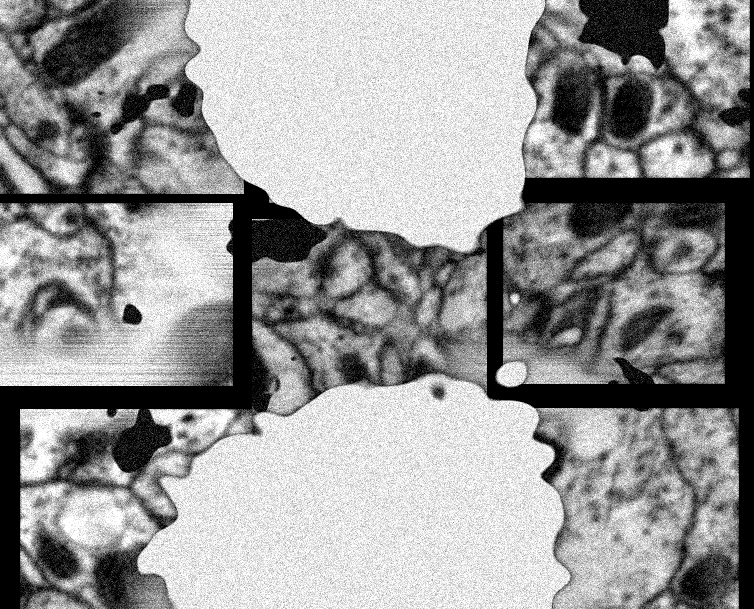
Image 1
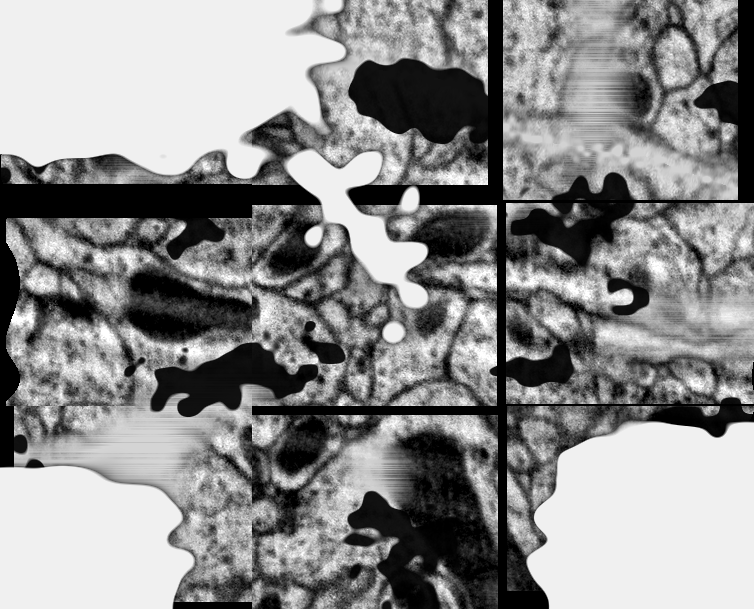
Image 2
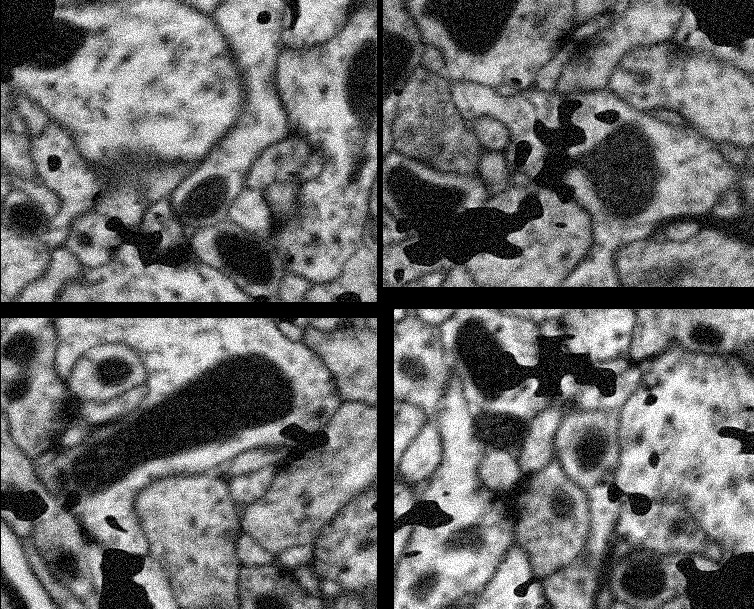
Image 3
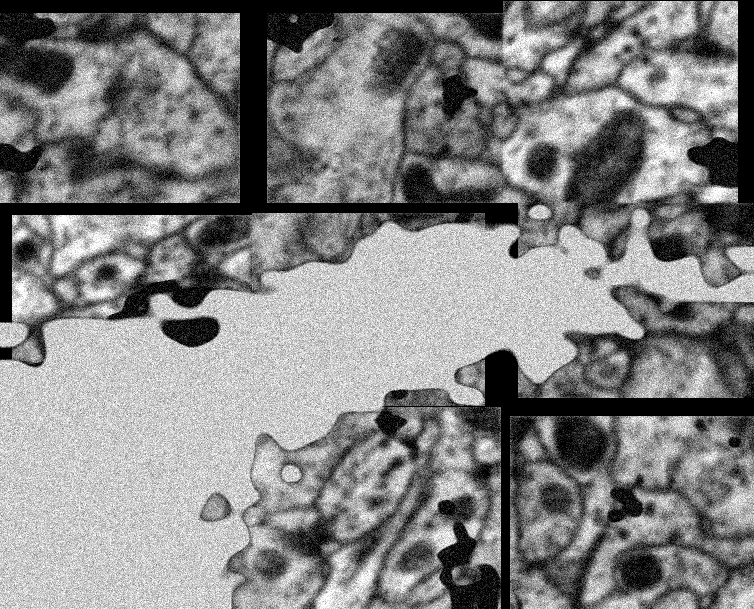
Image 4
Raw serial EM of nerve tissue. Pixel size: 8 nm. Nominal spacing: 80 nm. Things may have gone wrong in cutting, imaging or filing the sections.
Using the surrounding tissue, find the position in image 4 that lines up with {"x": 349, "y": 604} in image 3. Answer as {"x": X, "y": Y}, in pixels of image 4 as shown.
{"x": 355, "y": 561}

